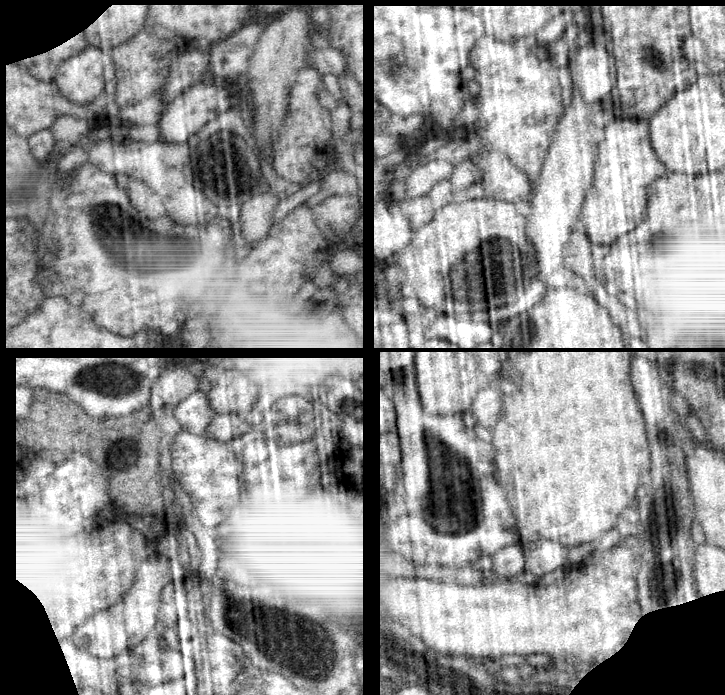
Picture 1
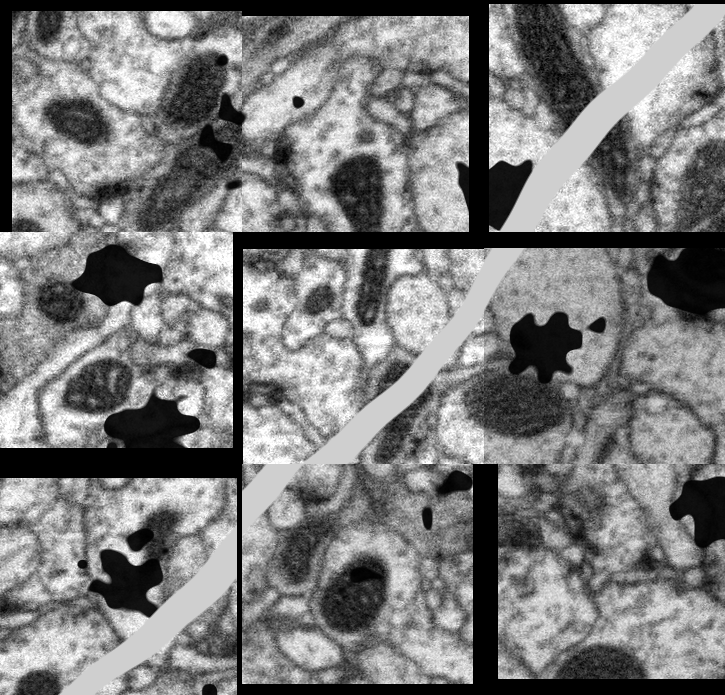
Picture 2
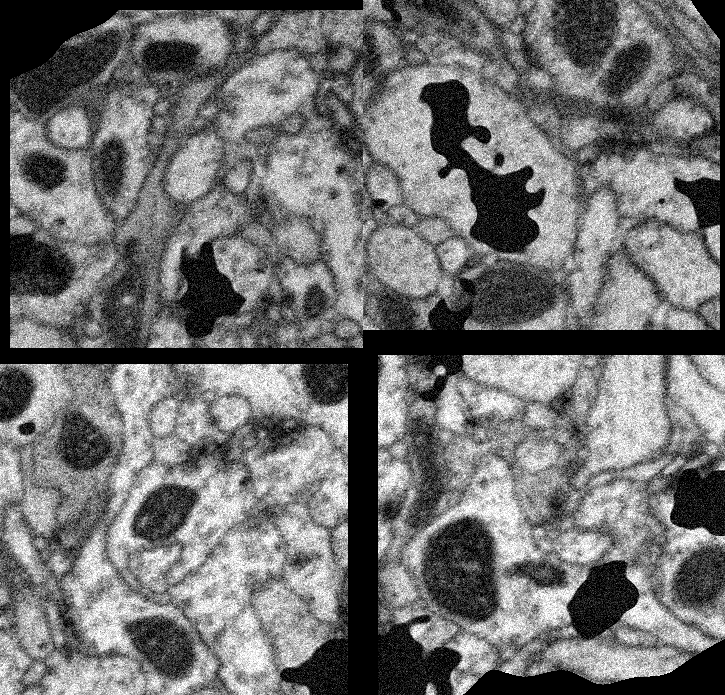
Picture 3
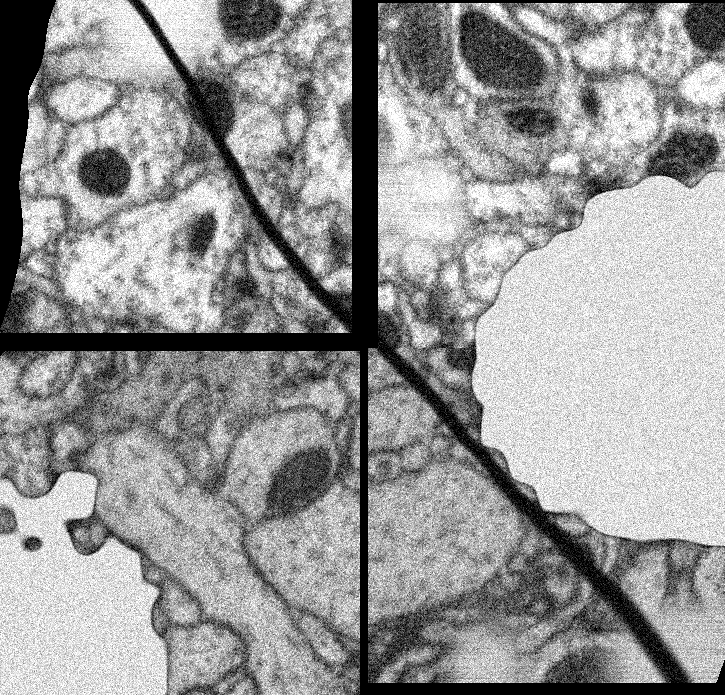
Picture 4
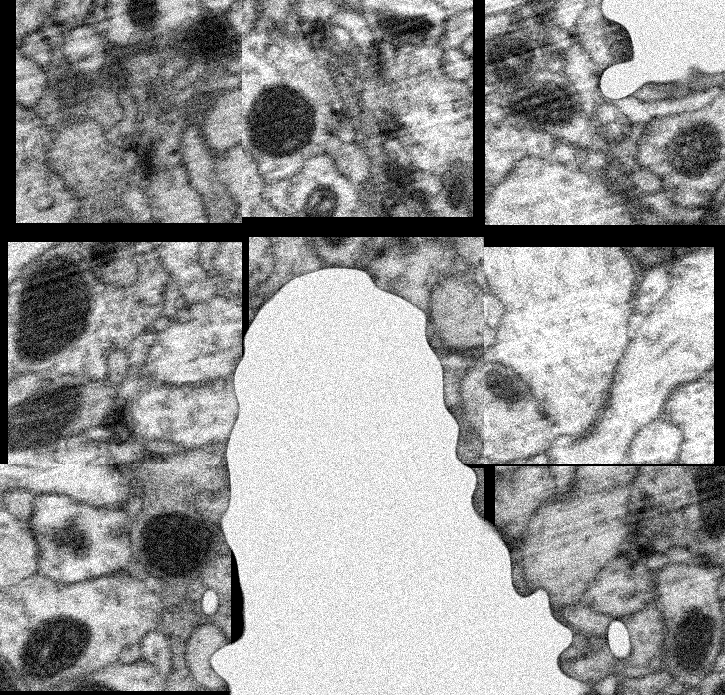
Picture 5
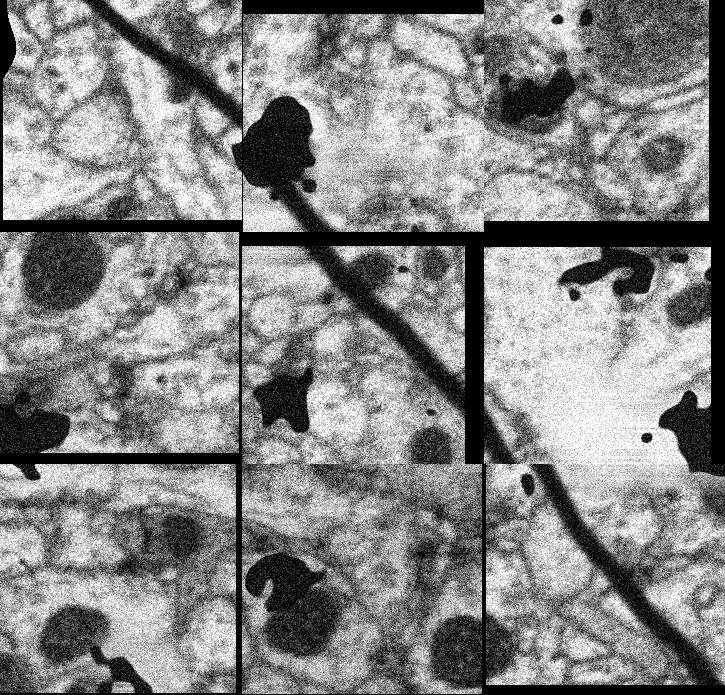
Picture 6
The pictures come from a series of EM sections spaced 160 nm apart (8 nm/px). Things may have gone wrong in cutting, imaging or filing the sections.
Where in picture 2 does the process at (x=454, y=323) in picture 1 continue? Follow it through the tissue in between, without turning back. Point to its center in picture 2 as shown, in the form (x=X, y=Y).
(x=478, y=347)

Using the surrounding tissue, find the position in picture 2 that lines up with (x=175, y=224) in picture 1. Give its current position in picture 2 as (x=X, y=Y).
(x=211, y=538)

